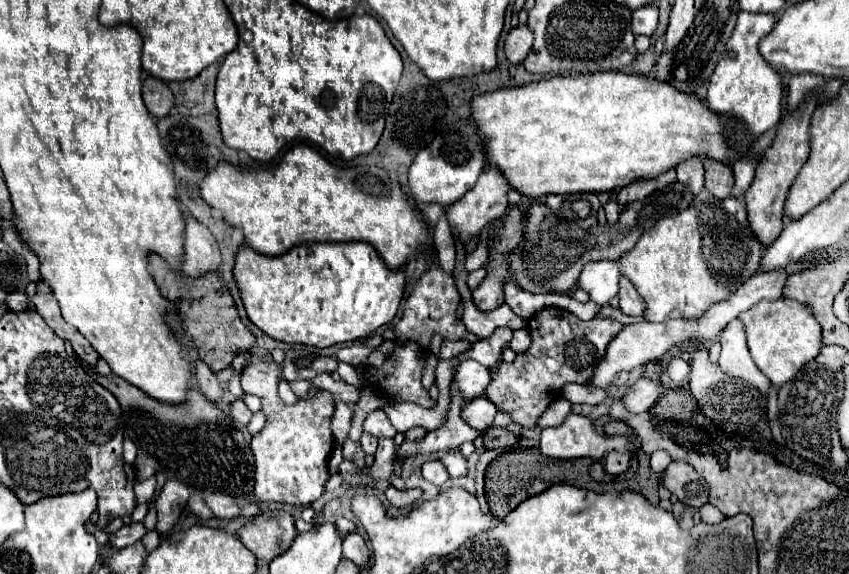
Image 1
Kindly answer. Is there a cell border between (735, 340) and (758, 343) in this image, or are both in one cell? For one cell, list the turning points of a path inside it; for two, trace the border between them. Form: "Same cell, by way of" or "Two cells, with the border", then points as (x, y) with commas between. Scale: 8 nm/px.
Two cells, with the border (738, 319), (742, 322), (742, 327), (745, 329), (746, 341), (753, 360), (757, 363), (759, 370), (774, 384), (774, 387)

